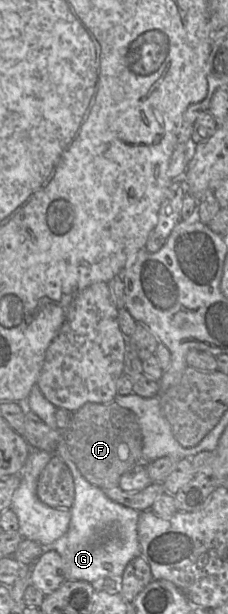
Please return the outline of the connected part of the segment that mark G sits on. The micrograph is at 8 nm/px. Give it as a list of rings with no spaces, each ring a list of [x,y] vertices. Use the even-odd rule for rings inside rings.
[[[60,432],[54,455],[59,456],[68,466],[75,495],[67,533],[59,539],[58,544],[44,548],[53,548],[61,555],[65,580],[84,580],[91,583],[98,579],[121,578],[126,565],[133,558],[140,556],[137,533],[140,512],[112,501],[101,488],[88,482],[77,469]],[[110,528],[114,530],[113,535],[104,543],[97,543],[97,533]]]

